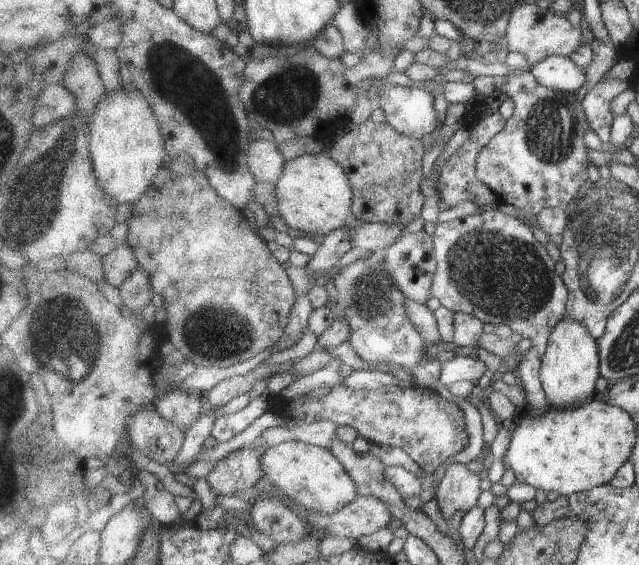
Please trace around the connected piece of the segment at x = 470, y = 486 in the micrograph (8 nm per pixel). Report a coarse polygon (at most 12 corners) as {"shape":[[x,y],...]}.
{"shape":[[450,463],[437,502],[447,526],[459,531],[483,496],[481,474]]}

